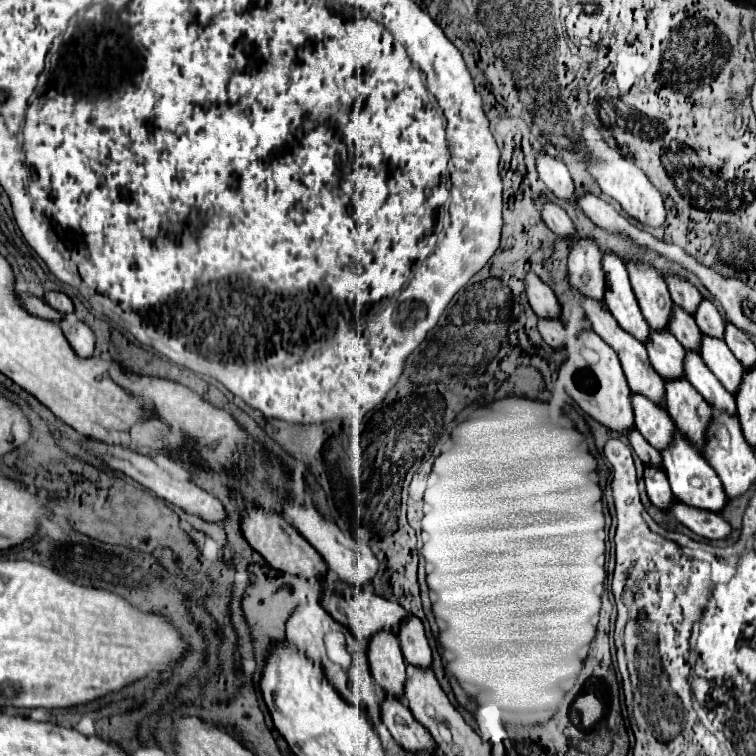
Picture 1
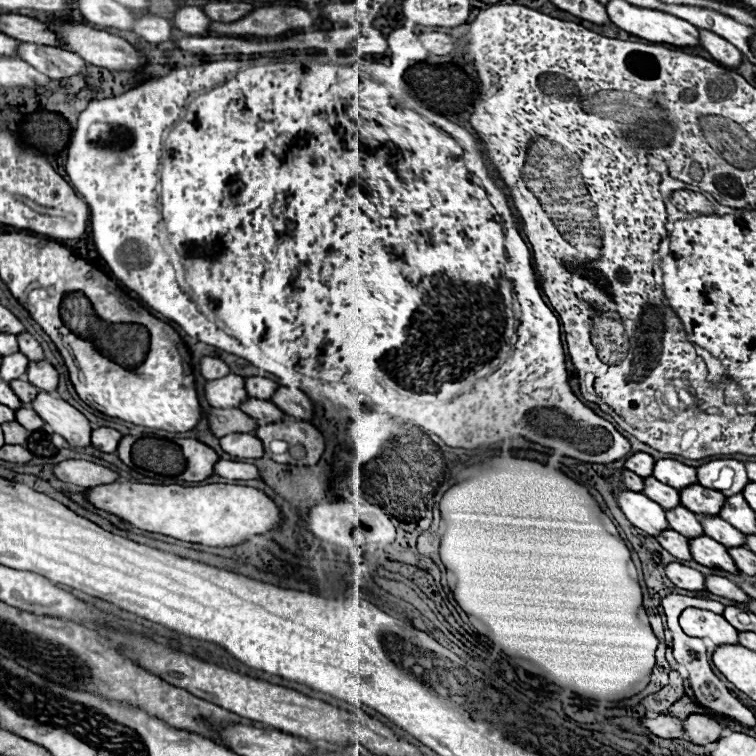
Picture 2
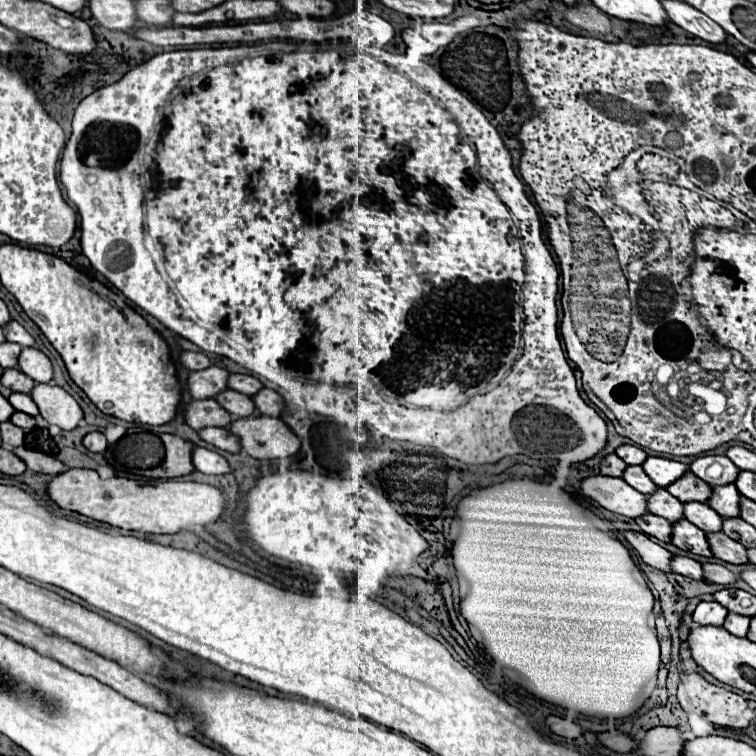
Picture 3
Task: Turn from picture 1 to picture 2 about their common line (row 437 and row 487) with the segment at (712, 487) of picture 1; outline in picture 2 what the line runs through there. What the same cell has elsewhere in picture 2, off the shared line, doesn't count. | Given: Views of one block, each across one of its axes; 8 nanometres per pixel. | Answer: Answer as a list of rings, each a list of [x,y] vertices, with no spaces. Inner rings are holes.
[[[664,458],[664,460],[656,460],[654,464],[654,474],[652,474],[656,480],[676,488],[676,490],[682,490],[684,486],[690,486],[690,484],[696,484],[696,468],[692,466],[686,466],[678,460],[670,460],[670,458]]]

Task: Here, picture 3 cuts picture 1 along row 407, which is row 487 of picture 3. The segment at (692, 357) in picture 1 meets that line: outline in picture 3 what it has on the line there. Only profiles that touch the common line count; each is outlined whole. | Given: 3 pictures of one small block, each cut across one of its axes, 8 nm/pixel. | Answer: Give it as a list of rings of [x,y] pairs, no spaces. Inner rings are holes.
[[[716,486],[712,488],[712,496],[706,502],[712,506],[722,518],[736,518],[738,516],[738,506],[740,506],[740,494],[736,486]]]

